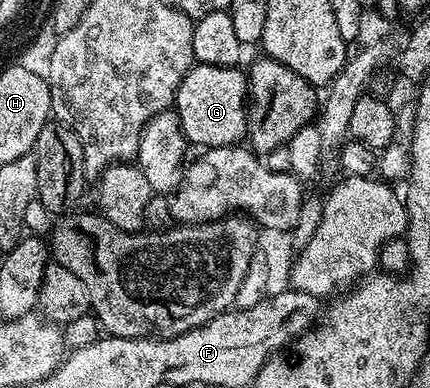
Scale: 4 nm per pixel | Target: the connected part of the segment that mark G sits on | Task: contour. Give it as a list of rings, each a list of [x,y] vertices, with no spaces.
[[[195,64],[184,75],[174,97],[173,108],[176,110],[180,127],[191,146],[200,146],[203,150],[220,148],[225,145],[237,146],[248,133],[248,77],[238,67],[216,67],[215,65]]]

